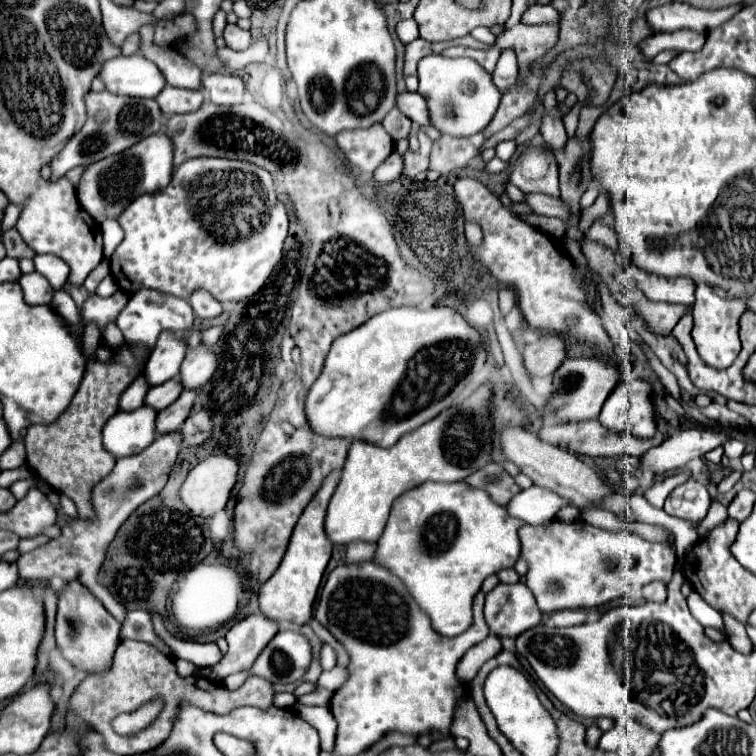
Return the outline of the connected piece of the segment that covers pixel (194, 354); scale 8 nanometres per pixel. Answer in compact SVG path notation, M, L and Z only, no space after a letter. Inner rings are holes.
M199 346L197 350L187 350L177 380L185 390L199 390L213 376L215 368L217 368L217 358L213 350Z

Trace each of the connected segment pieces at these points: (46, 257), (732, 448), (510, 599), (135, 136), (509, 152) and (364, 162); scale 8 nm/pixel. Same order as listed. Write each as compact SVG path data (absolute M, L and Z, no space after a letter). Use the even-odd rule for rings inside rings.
M37 254L33 262L35 262L35 270L43 274L55 290L63 288L69 276L69 266L63 260L59 260L55 254Z
M729 438L727 442L725 442L725 454L729 456L729 458L741 458L743 456L743 452L745 452L745 442L741 442L739 438Z
M523 582L517 584L497 584L485 600L485 622L489 624L489 632L499 638L517 638L525 630L537 626L541 620L541 612L535 604L533 594Z
M91 90L89 94L85 94L85 106L87 106L87 122L65 144L65 148L49 162L51 166L49 182L59 180L67 170L75 166L89 166L107 156L119 154L131 148L133 144L137 144L141 138L157 134L161 130L161 110L155 100L117 96L117 94L111 94L109 90L103 90L103 92Z
M505 140L505 142L497 144L497 156L501 160L507 160L509 162L509 158L513 156L513 152L515 152L515 140Z
M383 124L339 132L335 142L355 170L369 174L373 174L375 168L393 152L393 138L385 132Z

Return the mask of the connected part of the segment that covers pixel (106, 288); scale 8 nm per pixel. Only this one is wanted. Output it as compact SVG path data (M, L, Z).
M107 276L107 278L103 279L103 282L99 284L99 288L96 289L95 294L99 294L99 296L111 296L111 294L115 294L119 290L119 286L117 286L117 282L115 282L115 278L113 276Z

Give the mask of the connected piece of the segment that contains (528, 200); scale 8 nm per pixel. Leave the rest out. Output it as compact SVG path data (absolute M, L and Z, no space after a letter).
M529 192L525 194L525 204L537 212L537 214L545 214L545 216L555 216L555 218L567 218L569 210L567 206L553 196L545 196L545 194L537 194L537 192Z

